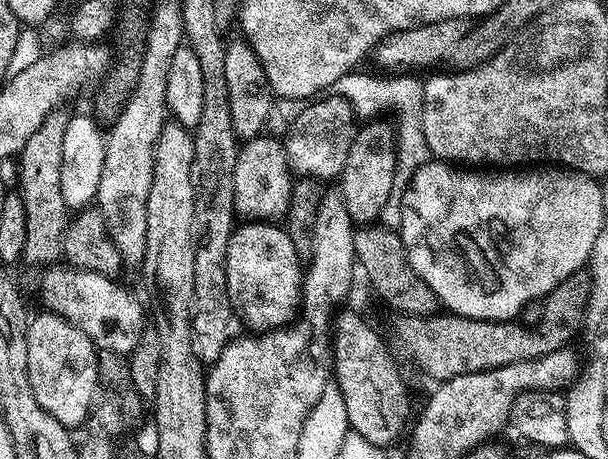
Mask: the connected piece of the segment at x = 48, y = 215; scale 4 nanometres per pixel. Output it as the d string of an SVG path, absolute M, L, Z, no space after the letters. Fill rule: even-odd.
M58 109L43 117L43 125L31 133L27 145L23 145L19 162L21 172L17 179L21 182L19 194L23 209L27 213L27 241L25 242L26 260L40 265L53 265L62 258L61 241L65 236L67 208L63 197L63 137L67 137L70 112Z

